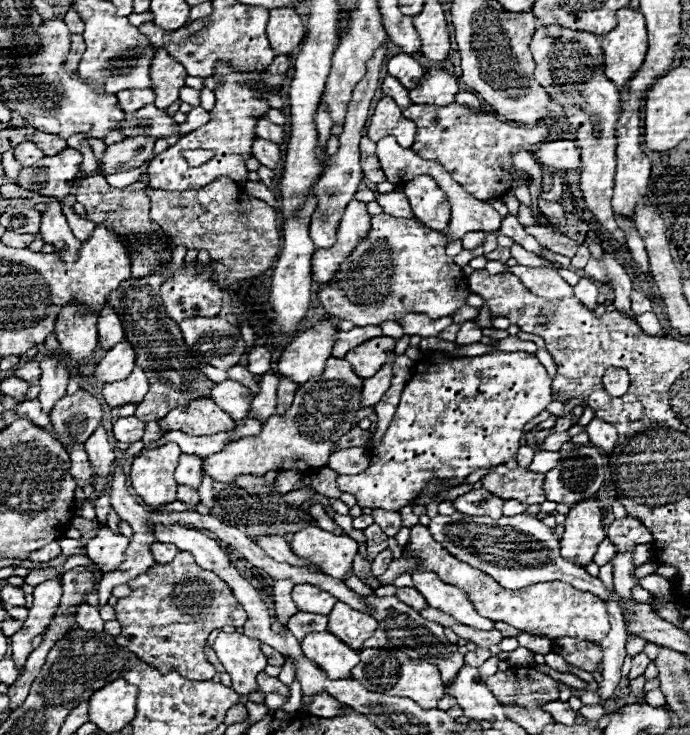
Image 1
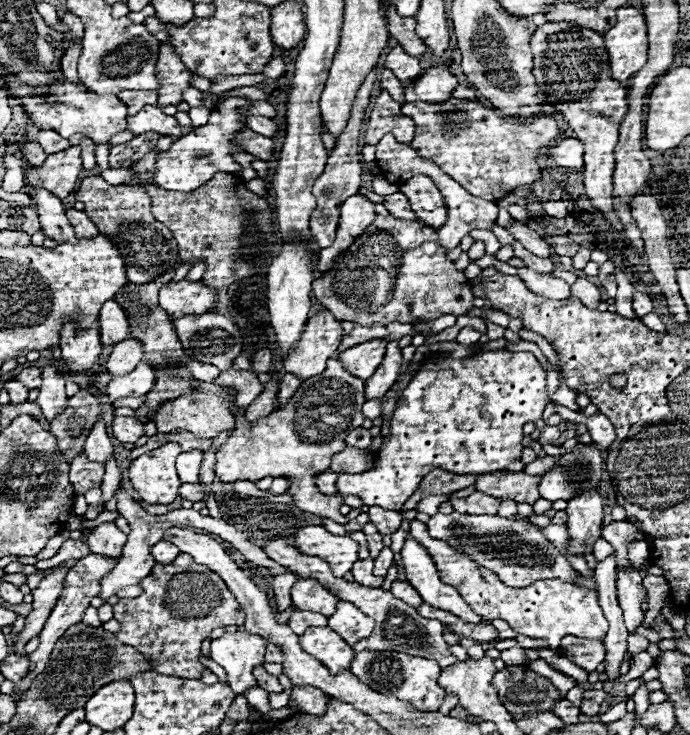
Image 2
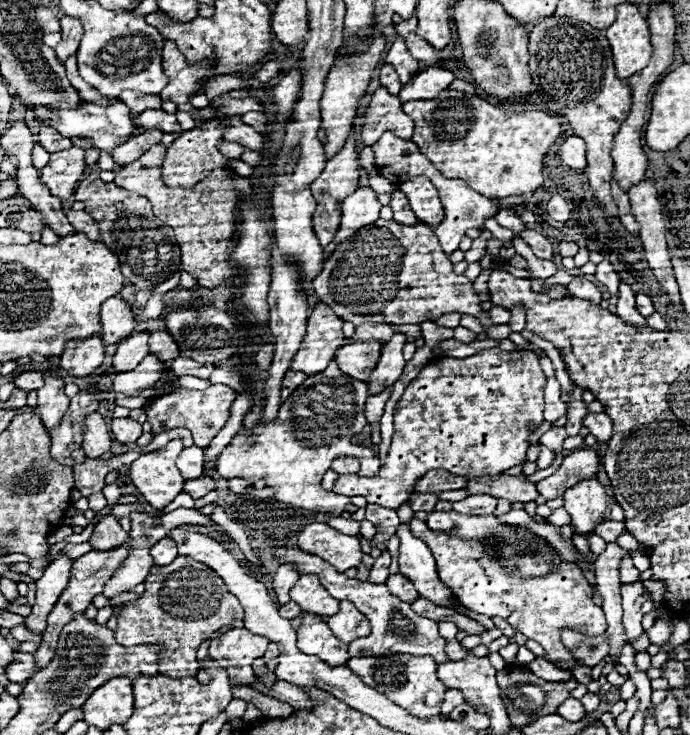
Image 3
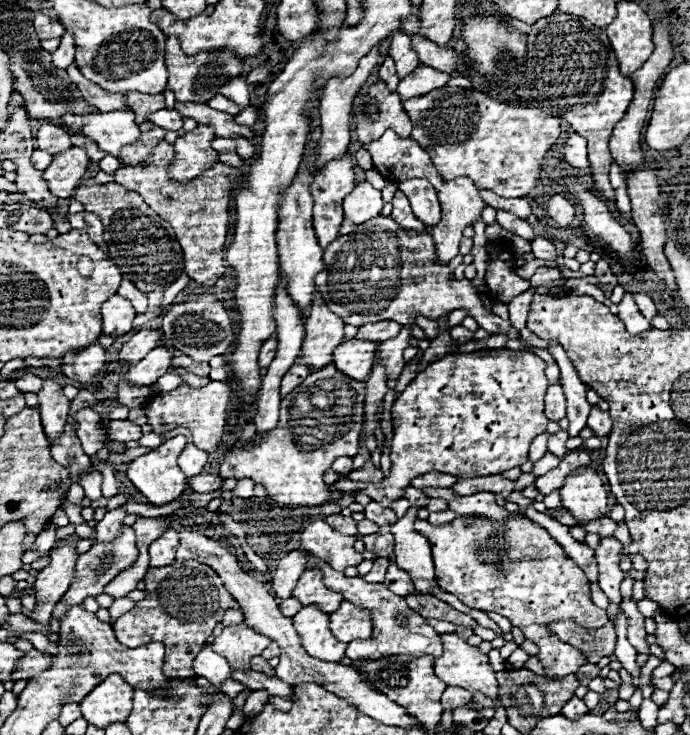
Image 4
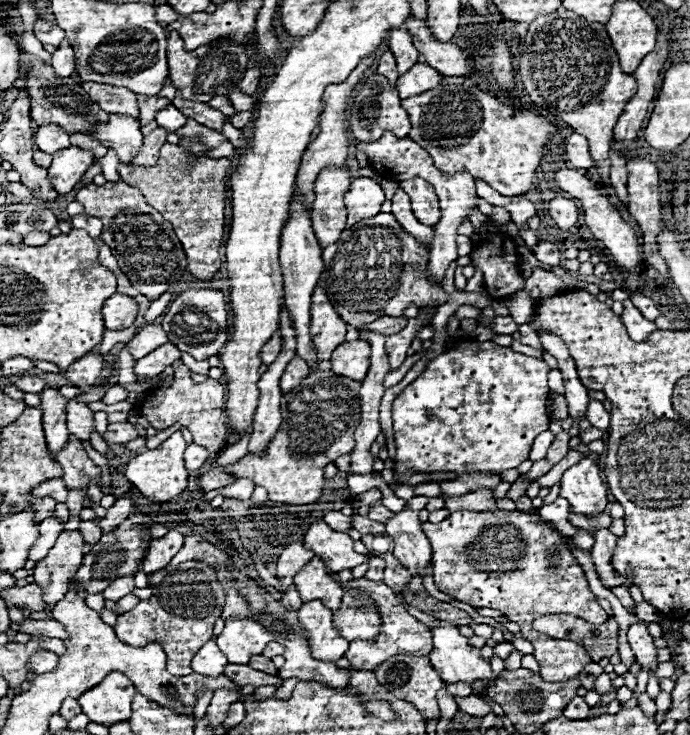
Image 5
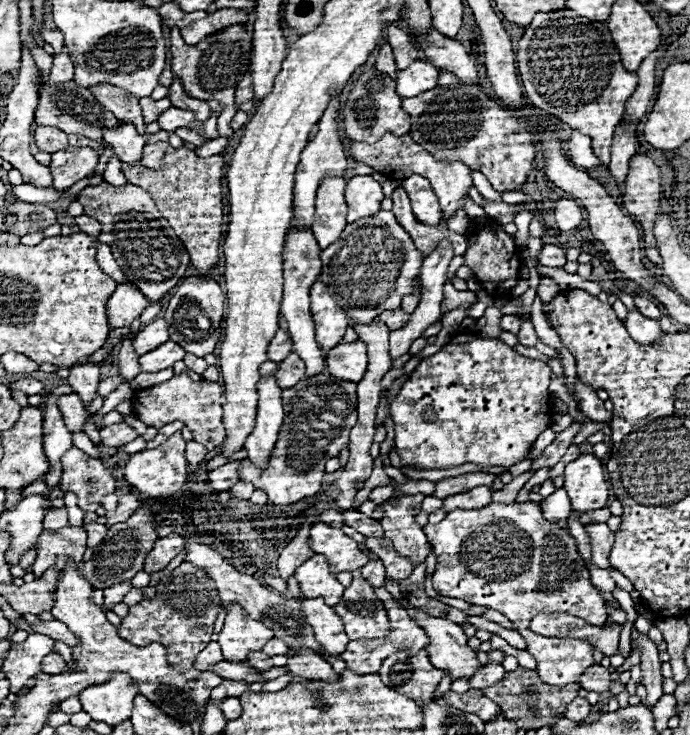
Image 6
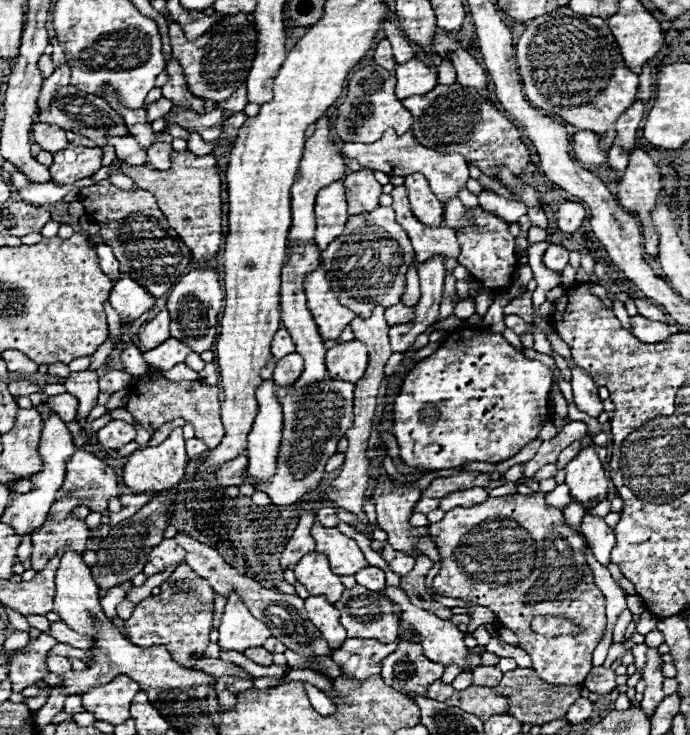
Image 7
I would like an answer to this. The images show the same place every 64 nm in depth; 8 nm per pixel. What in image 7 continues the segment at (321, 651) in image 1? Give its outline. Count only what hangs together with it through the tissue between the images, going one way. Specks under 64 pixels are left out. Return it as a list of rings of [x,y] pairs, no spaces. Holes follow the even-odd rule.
[[[308,596],[306,610],[308,618],[322,632],[332,650],[346,640],[346,630],[340,624],[340,612],[338,608],[334,608],[332,602],[326,600],[326,596]]]

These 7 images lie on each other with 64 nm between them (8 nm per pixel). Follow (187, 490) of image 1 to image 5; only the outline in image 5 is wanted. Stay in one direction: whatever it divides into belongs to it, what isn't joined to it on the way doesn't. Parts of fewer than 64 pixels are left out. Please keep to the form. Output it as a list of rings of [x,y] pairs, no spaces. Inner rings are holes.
[[[214,468],[214,470],[210,470],[210,472],[206,472],[206,474],[202,474],[202,476],[198,478],[198,484],[202,486],[204,492],[220,490],[220,488],[224,488],[224,486],[230,486],[232,482],[236,482],[236,476],[224,472],[224,468]]]

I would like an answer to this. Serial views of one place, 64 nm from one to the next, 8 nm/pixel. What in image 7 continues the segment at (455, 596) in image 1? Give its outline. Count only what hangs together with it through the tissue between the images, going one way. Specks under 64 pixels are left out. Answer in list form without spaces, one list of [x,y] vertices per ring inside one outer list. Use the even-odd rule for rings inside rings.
[[[386,478],[386,480],[378,480],[370,496],[376,508],[378,526],[388,532],[388,544],[392,544],[402,552],[412,554],[414,558],[418,556],[418,552],[412,546],[414,536],[428,534],[428,529],[414,528],[408,524],[410,516],[414,514],[412,508],[420,500],[420,492],[422,490],[408,486],[396,488],[396,480]]]

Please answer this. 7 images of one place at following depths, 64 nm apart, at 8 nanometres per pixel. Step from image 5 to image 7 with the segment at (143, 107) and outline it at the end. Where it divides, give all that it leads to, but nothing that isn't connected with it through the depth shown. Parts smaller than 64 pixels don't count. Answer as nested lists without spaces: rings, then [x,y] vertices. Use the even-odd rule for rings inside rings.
[[[160,98],[158,102],[154,102],[154,104],[150,104],[150,106],[146,108],[146,112],[148,112],[148,120],[154,122],[154,120],[166,116],[166,114],[170,112],[170,108],[172,108],[172,102],[166,100],[166,98]]]

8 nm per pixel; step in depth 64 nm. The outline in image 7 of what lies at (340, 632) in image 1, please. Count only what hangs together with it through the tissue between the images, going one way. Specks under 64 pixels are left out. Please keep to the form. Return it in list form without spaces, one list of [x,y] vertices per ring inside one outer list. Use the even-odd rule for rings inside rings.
[[[354,586],[350,590],[344,590],[342,598],[334,604],[340,610],[340,622],[346,628],[350,638],[370,638],[378,640],[382,644],[390,644],[398,638],[398,612],[400,606],[388,598],[384,598],[380,592],[372,592],[364,586]]]

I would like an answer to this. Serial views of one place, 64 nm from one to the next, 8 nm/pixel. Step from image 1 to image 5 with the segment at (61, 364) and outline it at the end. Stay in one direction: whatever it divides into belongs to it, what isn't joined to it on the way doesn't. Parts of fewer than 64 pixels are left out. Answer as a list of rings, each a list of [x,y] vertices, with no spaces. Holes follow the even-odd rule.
[[[44,388],[40,394],[42,400],[42,412],[44,412],[44,434],[46,434],[46,444],[50,450],[50,456],[54,458],[58,450],[62,450],[68,444],[68,430],[66,430],[66,398],[58,394],[54,388]]]

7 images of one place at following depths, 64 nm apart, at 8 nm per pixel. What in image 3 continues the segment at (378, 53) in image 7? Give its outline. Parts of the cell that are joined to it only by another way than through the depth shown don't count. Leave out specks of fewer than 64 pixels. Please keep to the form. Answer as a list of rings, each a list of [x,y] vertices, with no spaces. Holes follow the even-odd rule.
[[[384,64],[384,66],[380,68],[380,82],[382,82],[384,88],[388,88],[390,94],[398,96],[400,88],[402,88],[402,82],[398,80],[398,74],[394,72],[394,68],[392,68],[390,64]]]

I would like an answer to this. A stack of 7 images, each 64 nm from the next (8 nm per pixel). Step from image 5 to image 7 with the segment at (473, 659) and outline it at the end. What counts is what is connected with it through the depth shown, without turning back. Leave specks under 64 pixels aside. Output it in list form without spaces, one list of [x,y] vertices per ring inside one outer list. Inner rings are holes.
[[[386,586],[384,592],[386,592],[386,596],[388,596],[390,600],[394,600],[394,602],[400,604],[400,608],[402,608],[402,624],[400,624],[400,626],[414,630],[414,634],[420,638],[420,644],[422,644],[422,648],[424,648],[424,656],[426,656],[426,658],[430,658],[432,662],[442,662],[444,666],[448,666],[448,664],[458,664],[460,668],[470,670],[468,664],[464,662],[464,656],[468,656],[470,650],[464,646],[464,634],[458,630],[456,624],[450,624],[448,620],[442,620],[442,618],[434,616],[434,614],[428,612],[428,610],[416,608],[416,606],[410,602],[410,598],[406,596],[406,592],[404,592],[402,588]]]

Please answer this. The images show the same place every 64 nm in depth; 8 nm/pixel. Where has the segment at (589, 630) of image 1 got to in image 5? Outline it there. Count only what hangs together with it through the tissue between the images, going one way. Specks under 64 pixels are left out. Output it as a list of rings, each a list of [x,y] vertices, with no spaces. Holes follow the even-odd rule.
[[[458,510],[450,514],[440,524],[422,524],[424,534],[432,544],[432,564],[434,564],[434,584],[440,592],[466,602],[474,608],[494,608],[500,610],[510,622],[520,626],[520,632],[534,646],[534,656],[540,664],[540,676],[546,682],[568,682],[578,678],[582,668],[592,662],[586,648],[574,640],[556,640],[532,630],[532,620],[544,614],[572,614],[590,624],[604,624],[608,614],[600,608],[596,596],[592,594],[586,574],[578,560],[574,558],[570,544],[562,538],[550,524],[542,522],[538,512],[522,510],[494,510],[494,512],[468,512]]]

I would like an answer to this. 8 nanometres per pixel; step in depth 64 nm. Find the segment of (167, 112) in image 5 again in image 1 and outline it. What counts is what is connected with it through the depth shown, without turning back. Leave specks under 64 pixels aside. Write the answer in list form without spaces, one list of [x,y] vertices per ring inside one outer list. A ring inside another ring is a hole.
[[[146,104],[138,112],[126,114],[126,120],[122,122],[120,130],[126,136],[154,136],[154,138],[168,138],[168,136],[178,136],[180,128],[168,116],[164,110],[156,108],[154,104]]]

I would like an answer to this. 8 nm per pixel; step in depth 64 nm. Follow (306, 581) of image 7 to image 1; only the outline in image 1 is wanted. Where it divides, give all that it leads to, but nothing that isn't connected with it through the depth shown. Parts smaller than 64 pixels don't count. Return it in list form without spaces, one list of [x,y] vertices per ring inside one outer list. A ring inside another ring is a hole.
[[[296,584],[292,590],[292,600],[296,602],[298,610],[312,612],[312,614],[324,614],[328,616],[338,602],[338,598],[330,596],[326,590],[314,586],[314,584]]]

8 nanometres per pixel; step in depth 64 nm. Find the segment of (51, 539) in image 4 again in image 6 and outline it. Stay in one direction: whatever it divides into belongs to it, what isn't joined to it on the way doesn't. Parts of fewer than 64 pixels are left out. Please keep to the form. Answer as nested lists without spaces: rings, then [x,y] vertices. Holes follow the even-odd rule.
[[[52,508],[44,518],[44,528],[58,530],[64,526],[64,520],[66,520],[66,508]]]

